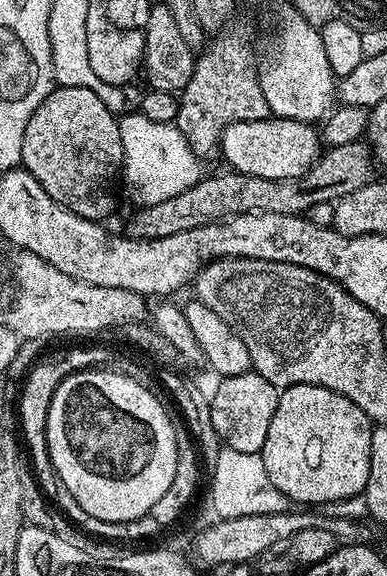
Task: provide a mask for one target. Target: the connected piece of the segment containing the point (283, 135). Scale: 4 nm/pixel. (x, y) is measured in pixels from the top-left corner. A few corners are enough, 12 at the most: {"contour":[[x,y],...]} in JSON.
{"contour":[[236,122],[219,154],[234,171],[303,177],[323,146],[316,125]]}

